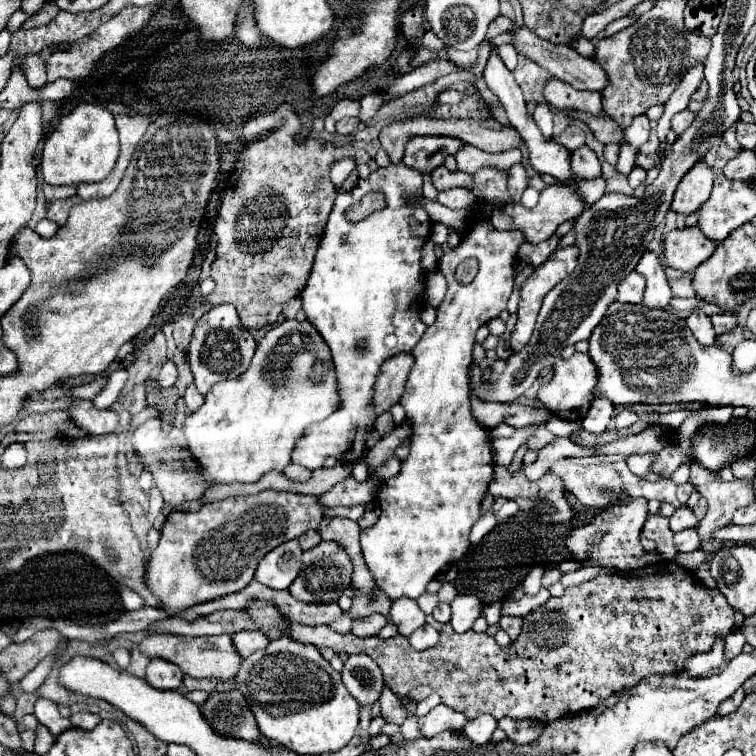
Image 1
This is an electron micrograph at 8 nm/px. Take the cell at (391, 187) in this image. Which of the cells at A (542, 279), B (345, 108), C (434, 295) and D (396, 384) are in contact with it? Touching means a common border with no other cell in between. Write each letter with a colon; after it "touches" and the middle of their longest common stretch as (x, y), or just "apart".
A: apart
B: apart
C: touches (424, 288)
D: touches (377, 375)

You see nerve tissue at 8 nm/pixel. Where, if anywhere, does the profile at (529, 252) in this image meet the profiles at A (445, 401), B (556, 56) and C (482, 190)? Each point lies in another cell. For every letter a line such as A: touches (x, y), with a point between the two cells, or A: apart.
A: touches (518, 249)
B: apart
C: apart

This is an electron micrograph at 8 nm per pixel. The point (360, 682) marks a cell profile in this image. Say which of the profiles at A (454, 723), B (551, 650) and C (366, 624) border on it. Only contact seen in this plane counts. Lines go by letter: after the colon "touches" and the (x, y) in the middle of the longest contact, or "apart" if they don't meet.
A: apart
B: touches (374, 661)
C: apart

